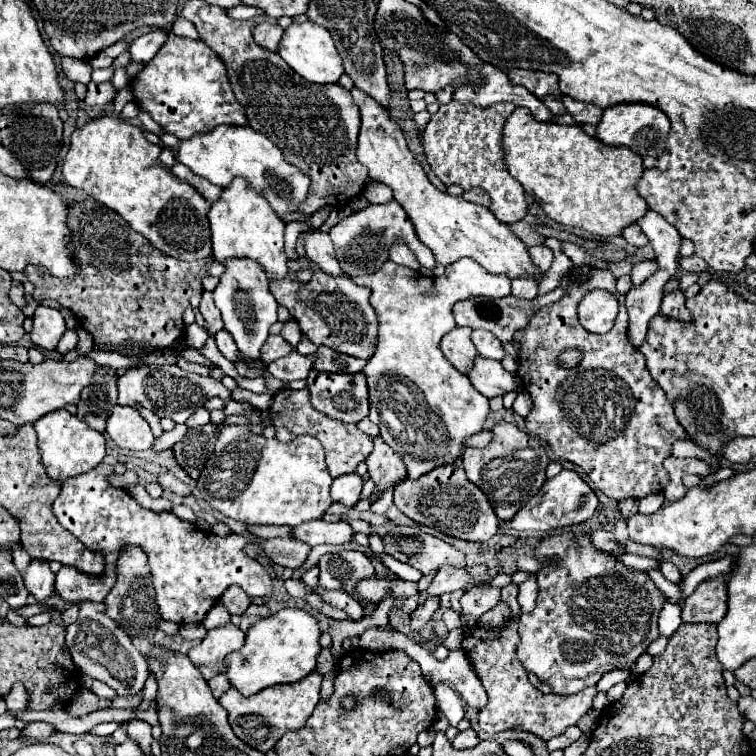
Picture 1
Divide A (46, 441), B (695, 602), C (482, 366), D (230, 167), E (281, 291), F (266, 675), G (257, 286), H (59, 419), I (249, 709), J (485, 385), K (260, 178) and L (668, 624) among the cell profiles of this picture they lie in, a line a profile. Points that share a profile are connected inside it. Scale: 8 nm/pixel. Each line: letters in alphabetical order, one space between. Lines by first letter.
A H
B
C J
D K
E
F
G
I
L

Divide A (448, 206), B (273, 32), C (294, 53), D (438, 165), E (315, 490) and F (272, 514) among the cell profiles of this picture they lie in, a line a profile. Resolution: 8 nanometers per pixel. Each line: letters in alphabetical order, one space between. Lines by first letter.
A
B
C
D
E F

